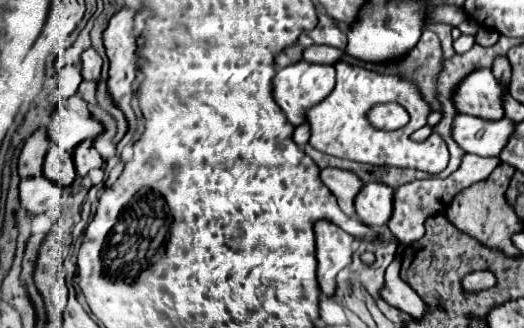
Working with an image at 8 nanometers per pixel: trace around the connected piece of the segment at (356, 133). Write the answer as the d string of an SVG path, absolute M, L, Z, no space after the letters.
M337 62L337 86L323 102L319 102L307 112L307 122L311 126L309 144L319 152L325 152L337 158L355 160L355 162L389 164L389 166L400 168L417 169L432 175L437 175L445 170L449 162L449 152L440 135L433 133L423 142L413 142L409 138L411 130L407 126L397 132L377 130L371 126L371 122L367 120L367 112L379 102L401 104L411 116L407 126L413 126L413 130L425 126L425 120L431 112L431 108L421 100L421 94L409 80L401 80L399 76L383 76L373 70L363 70L363 68L349 66L345 62Z

